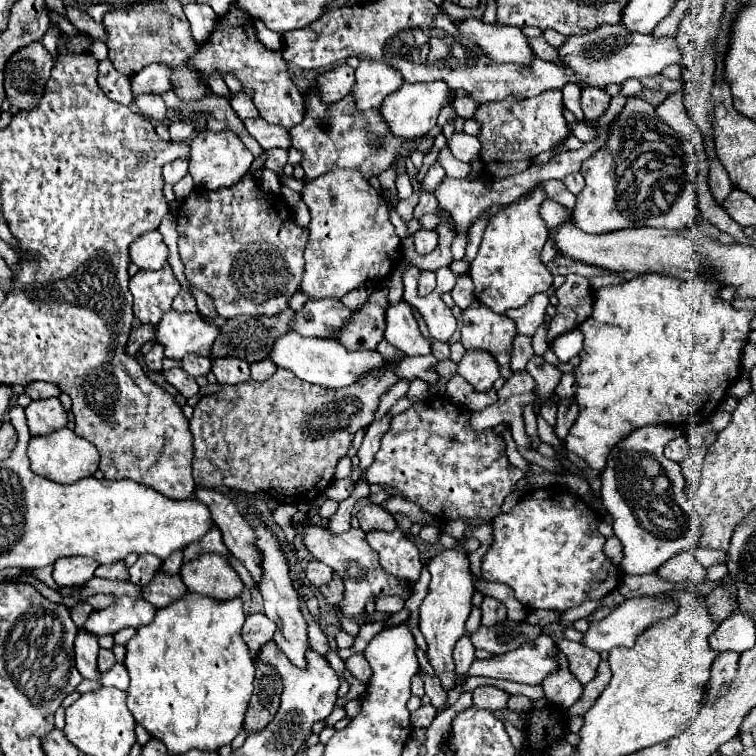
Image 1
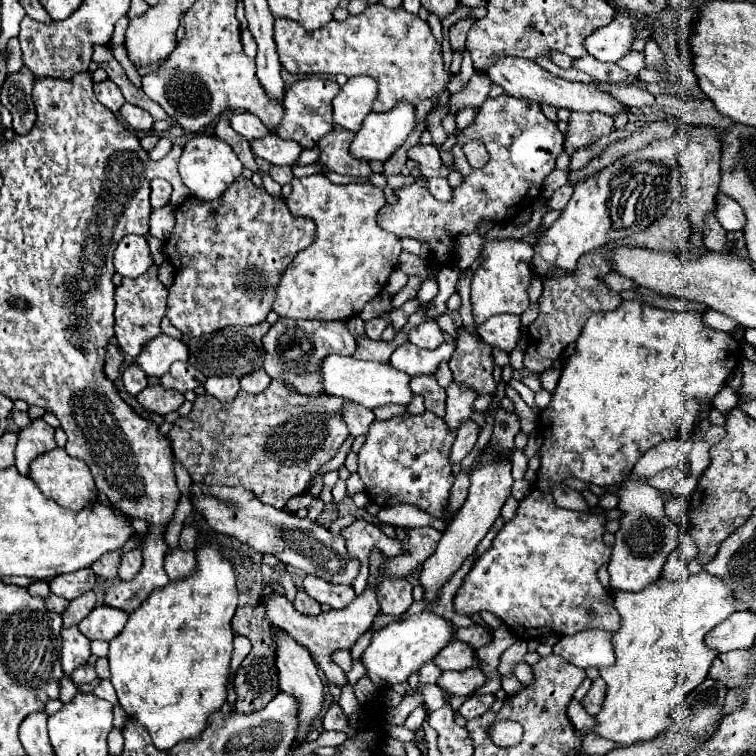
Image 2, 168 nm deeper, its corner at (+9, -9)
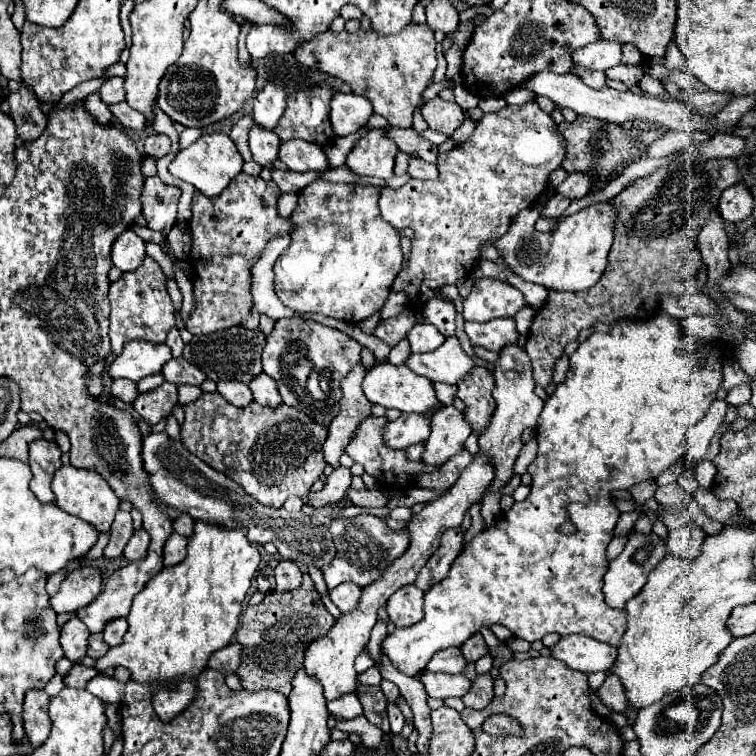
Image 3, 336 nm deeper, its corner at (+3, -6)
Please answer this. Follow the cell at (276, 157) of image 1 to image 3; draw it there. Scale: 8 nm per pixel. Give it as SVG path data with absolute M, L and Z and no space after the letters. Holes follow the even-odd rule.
M272 171L272 179L278 185L280 193L300 193L308 183L316 181L320 173L294 173L294 171Z

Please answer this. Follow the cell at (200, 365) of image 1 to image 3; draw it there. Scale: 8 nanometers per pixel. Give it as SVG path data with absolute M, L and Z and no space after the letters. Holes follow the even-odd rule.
M184 357L168 361L162 367L162 373L164 373L164 379L174 385L200 385L206 379L206 375L200 369L196 369L194 365L186 363Z

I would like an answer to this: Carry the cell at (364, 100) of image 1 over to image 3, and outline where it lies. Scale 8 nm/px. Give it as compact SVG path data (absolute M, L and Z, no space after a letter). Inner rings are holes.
M336 93L330 101L330 123L336 135L350 135L364 127L372 115L372 105L356 93Z

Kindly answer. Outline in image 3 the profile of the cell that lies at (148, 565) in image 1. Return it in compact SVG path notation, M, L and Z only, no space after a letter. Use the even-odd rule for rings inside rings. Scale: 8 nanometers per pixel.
M134 529L130 541L126 543L124 547L124 555L130 563L134 561L140 561L146 557L146 551L148 551L148 543L150 543L150 535L146 533L146 529Z

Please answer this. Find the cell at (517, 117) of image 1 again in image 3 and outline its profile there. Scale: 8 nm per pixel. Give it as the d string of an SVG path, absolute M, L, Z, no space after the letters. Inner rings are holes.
M536 101L524 103L524 105L506 105L504 109L496 113L486 113L480 121L472 137L438 155L438 181L422 181L422 179L410 179L400 189L382 189L380 191L380 211L382 217L398 229L410 227L414 231L414 237L410 239L412 251L410 259L404 261L404 269L398 273L396 283L392 285L392 291L402 291L410 297L412 307L422 307L424 301L430 301L434 297L444 297L438 289L450 283L456 283L458 279L466 277L474 261L480 257L482 243L494 243L500 239L512 219L526 207L534 205L534 201L540 197L540 193L548 185L548 177L554 169L560 167L564 161L566 145L564 137L558 135L556 123L550 115L546 115Z

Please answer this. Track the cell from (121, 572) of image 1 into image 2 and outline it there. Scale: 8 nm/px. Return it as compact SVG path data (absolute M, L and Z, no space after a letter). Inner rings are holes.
M108 552L100 560L96 560L96 564L92 564L92 570L104 580L116 580L118 566L120 566L120 552Z

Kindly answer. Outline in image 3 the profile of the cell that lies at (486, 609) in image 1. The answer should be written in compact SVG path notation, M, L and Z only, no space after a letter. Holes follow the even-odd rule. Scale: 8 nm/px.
M478 633L476 637L470 637L462 647L460 647L462 655L466 657L466 663L476 663L480 657L484 657L488 653L488 647L484 643L484 637Z

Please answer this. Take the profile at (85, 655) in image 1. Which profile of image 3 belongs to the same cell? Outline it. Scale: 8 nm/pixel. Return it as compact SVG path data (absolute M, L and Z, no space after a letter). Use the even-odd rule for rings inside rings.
M74 615L60 631L60 643L64 647L64 655L72 661L78 663L82 657L86 657L86 641L90 637L90 631L86 625Z

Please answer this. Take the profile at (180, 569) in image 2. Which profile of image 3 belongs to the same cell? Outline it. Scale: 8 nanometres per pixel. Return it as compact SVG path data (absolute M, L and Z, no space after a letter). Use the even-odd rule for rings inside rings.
M172 533L164 545L164 565L176 565L186 557L186 537Z

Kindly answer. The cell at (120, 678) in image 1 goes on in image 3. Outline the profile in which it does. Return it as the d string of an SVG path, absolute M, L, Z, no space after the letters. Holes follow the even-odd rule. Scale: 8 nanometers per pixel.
M96 675L88 681L86 689L96 695L98 699L102 699L104 703L120 703L124 697L124 685L120 681L116 681L114 677L108 675Z

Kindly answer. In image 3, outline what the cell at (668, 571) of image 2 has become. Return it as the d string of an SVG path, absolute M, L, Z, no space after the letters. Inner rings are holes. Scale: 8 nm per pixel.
M690 523L690 525L684 525L676 531L670 531L668 533L668 541L666 541L666 547L668 547L668 553L674 555L674 557L698 557L700 549L702 549L702 543L704 543L704 537L706 533Z

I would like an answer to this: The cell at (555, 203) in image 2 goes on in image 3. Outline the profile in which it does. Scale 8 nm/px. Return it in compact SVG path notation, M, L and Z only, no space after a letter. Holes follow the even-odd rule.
M558 193L542 207L542 217L548 217L548 219L558 219L562 217L562 213L568 209L570 205L570 199L568 197L560 197Z

